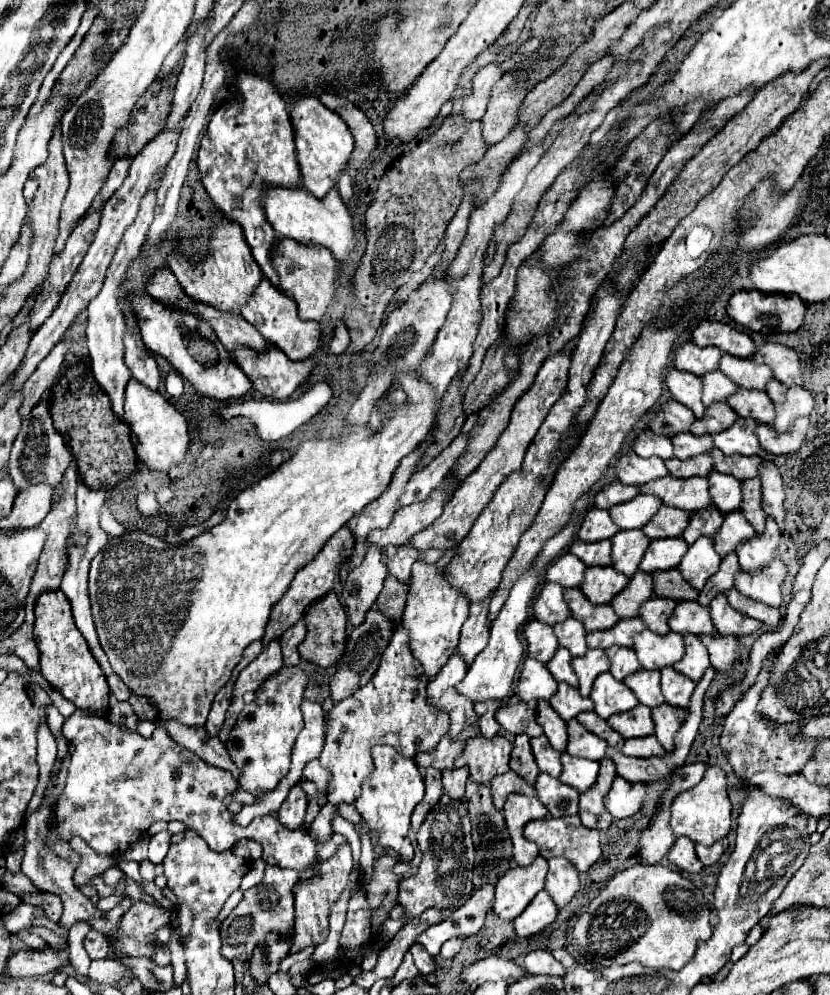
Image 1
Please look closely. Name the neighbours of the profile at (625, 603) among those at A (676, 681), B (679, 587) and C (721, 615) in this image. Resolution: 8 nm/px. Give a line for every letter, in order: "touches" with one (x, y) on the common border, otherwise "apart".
A: apart
B: touches (652, 583)
C: apart

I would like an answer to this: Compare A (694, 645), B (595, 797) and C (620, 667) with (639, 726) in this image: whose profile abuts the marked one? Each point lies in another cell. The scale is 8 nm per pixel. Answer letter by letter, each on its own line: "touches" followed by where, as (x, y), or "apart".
A: apart
B: apart
C: apart

